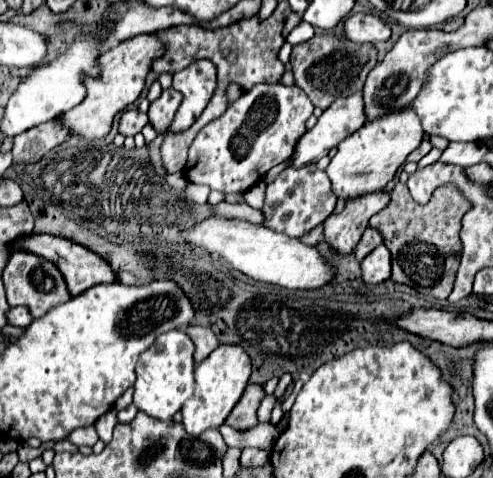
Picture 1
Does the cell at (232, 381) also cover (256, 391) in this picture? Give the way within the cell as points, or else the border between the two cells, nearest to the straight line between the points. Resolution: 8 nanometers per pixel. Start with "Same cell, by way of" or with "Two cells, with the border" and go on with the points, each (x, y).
Two cells, with the border (226, 422), (228, 415), (231, 414), (232, 409), (239, 403), (240, 397), (242, 397), (249, 384)

